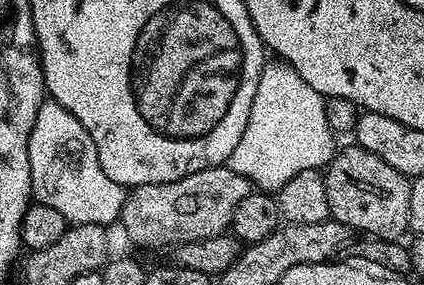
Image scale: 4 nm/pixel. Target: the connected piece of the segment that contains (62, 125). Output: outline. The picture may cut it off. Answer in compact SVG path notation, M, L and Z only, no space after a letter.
M45 99L44 105L38 110L28 143L28 157L33 197L39 203L54 206L54 210L58 210L58 214L62 214L69 225L112 226L119 221L126 195L125 185L114 182L114 178L102 170L94 138L90 138L86 126L82 126L82 122L78 122L78 118L57 100Z

